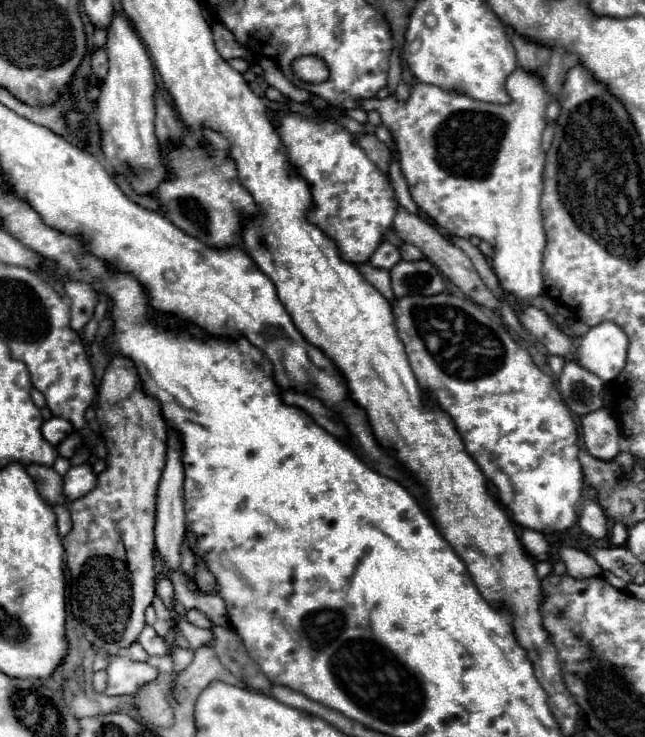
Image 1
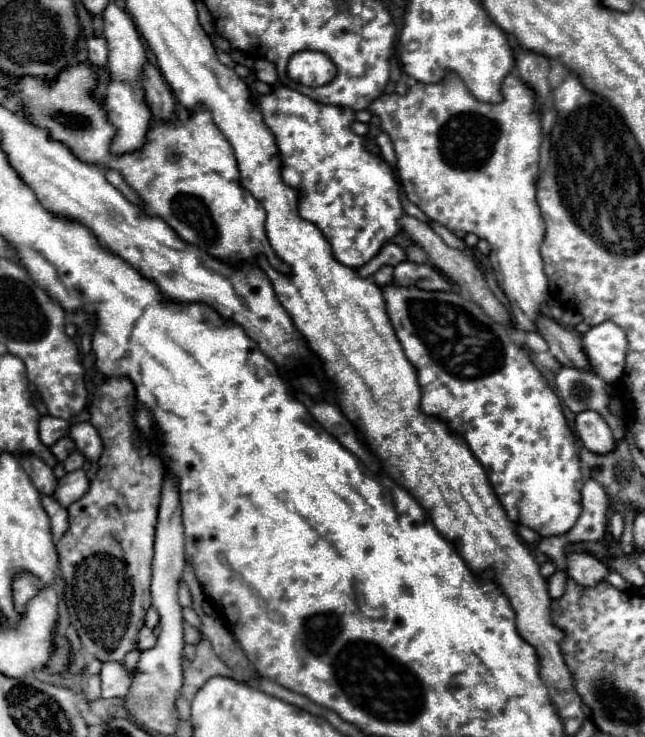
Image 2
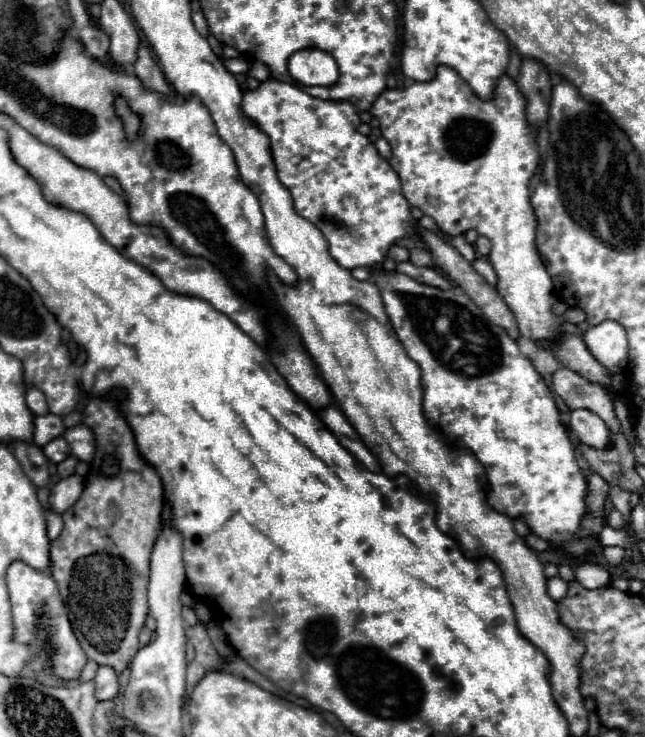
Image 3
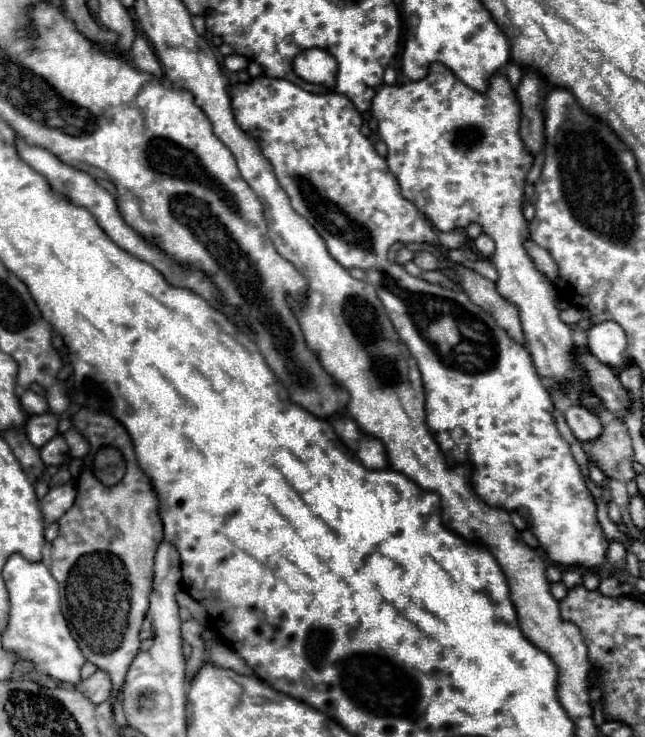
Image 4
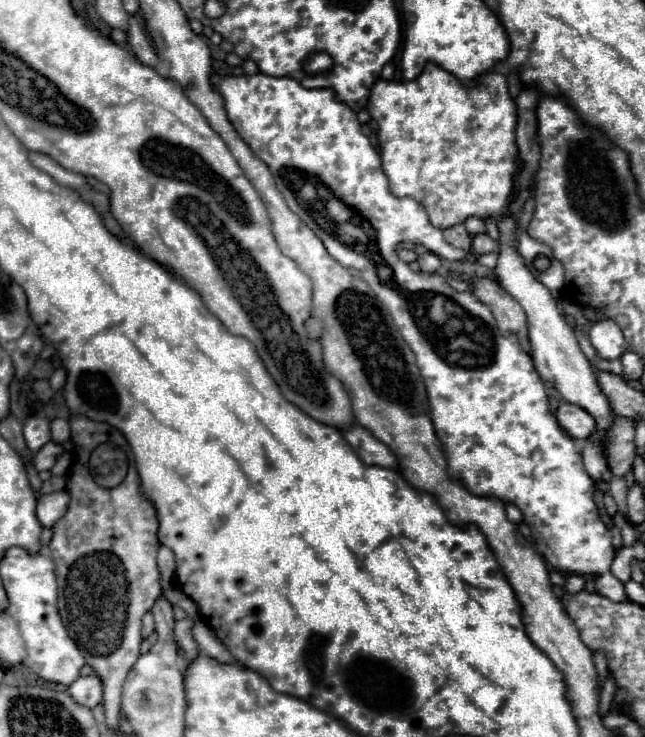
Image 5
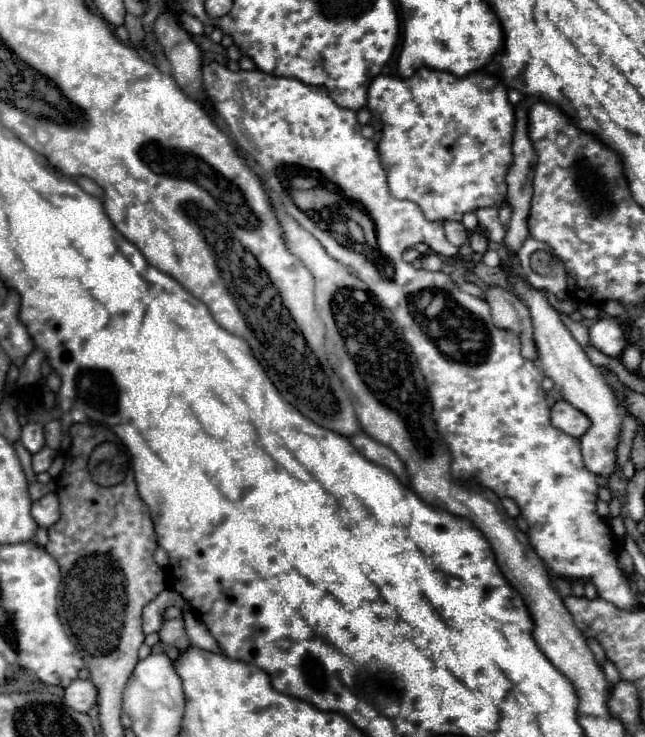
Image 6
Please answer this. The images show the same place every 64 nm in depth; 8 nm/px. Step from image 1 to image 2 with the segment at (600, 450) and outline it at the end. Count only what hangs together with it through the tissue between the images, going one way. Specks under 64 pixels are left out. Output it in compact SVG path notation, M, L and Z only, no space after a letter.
M592 410L580 412L576 416L576 430L578 430L582 444L590 452L604 454L604 452L612 452L612 448L616 448L612 430L598 412L592 412Z

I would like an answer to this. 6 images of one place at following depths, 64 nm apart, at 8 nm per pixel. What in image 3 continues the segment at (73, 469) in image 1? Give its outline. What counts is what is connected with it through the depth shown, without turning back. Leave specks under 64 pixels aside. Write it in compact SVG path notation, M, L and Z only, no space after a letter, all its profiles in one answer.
M72 474L68 478L62 478L50 490L50 506L52 506L52 510L62 514L64 510L68 510L80 498L82 490L84 490L84 478L82 476Z

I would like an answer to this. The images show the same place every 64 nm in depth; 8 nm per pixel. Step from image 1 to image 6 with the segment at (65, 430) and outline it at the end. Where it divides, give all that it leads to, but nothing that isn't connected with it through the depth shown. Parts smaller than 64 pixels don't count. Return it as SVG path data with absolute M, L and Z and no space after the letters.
M28 422L22 428L22 444L30 454L36 454L44 446L44 426L40 422Z

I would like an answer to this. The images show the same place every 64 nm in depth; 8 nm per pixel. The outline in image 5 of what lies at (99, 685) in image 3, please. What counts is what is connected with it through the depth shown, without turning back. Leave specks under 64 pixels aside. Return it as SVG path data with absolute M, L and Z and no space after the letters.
M86 676L86 678L78 678L70 688L68 688L70 696L78 702L84 704L88 708L94 708L102 702L102 684L98 676Z

